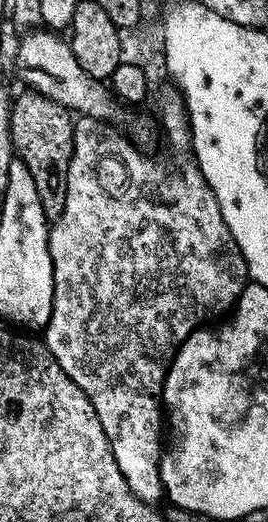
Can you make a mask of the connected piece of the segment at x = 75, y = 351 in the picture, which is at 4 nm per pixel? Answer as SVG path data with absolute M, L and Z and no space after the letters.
M172 92L168 98L168 111L164 114L164 130L168 133L168 142L172 150L180 154L176 158L176 170L167 170L160 162L152 158L143 158L141 151L134 145L131 137L119 134L115 125L103 122L97 118L77 117L72 131L72 159L66 176L66 204L62 212L51 223L48 232L50 244L50 260L54 268L54 300L52 315L46 329L43 331L43 341L47 342L48 350L56 357L58 364L66 372L82 392L94 404L94 412L98 412L98 420L108 437L114 460L126 476L126 484L143 502L159 503L159 498L165 497L164 484L160 475L160 456L162 453L162 395L164 392L164 377L168 367L172 365L172 357L176 355L180 345L192 335L193 330L209 320L219 319L227 315L235 307L244 291L248 269L246 260L234 240L230 236L230 228L226 228L226 220L222 220L222 212L218 208L218 200L214 192L206 184L200 167L194 161L192 149L192 130L188 127L188 110L184 107L184 99L179 93Z

